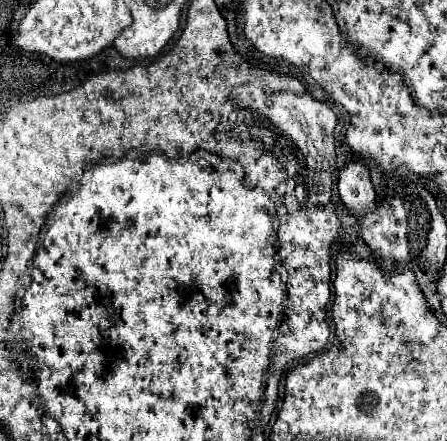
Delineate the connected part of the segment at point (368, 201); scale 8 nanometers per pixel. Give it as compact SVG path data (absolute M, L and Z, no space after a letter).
M349 160L339 172L337 186L341 200L357 218L375 208L375 188L371 184L369 168L363 160Z

